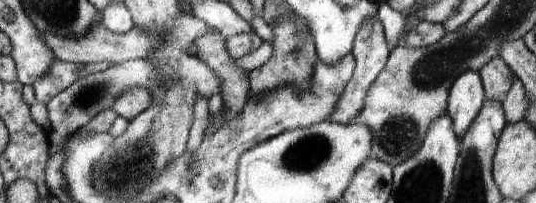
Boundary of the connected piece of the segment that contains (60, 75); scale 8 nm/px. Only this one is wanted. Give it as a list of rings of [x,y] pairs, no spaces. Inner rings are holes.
[[[58,58],[53,69],[49,71],[49,75],[41,77],[35,83],[38,101],[46,104],[51,103],[55,97],[69,89],[76,81],[83,79],[81,72],[84,66],[86,65],[69,63],[69,61]]]

